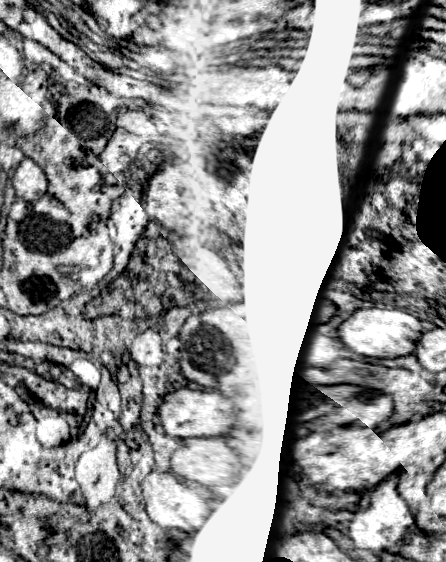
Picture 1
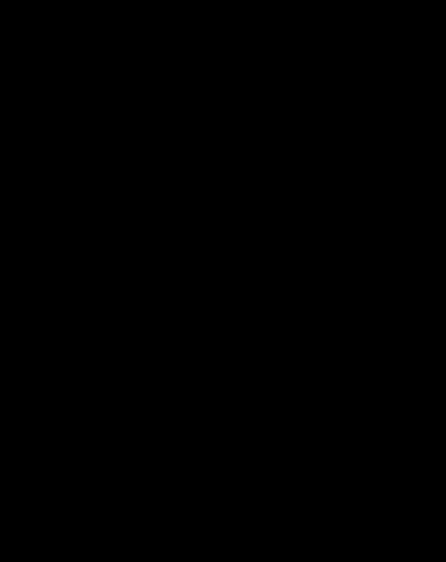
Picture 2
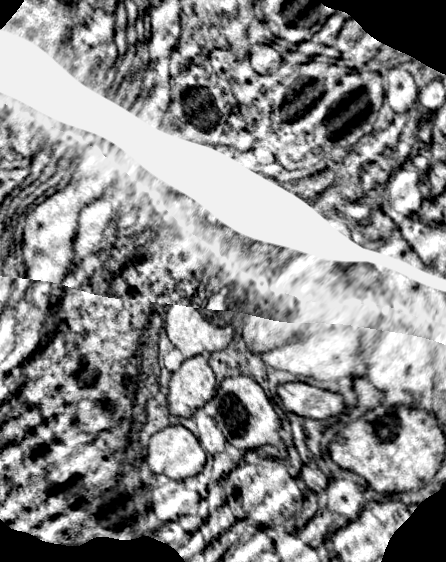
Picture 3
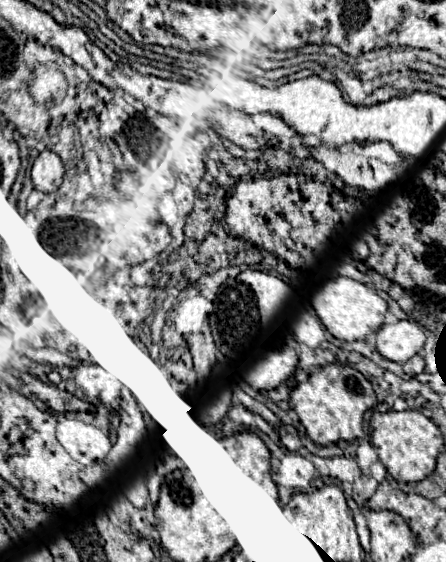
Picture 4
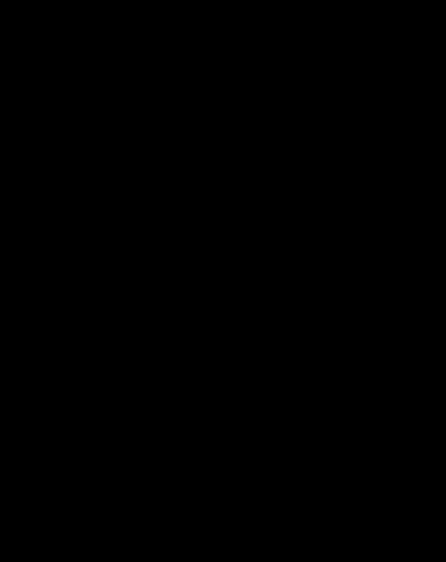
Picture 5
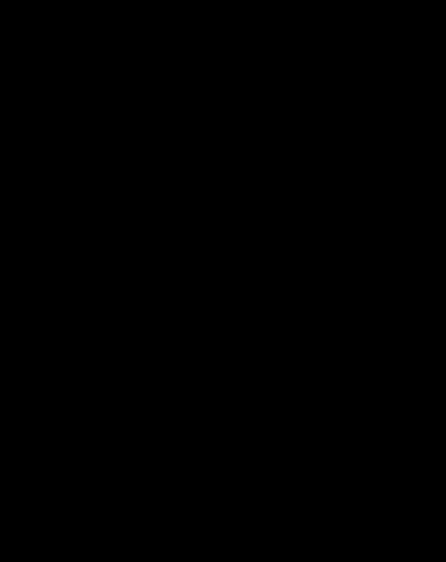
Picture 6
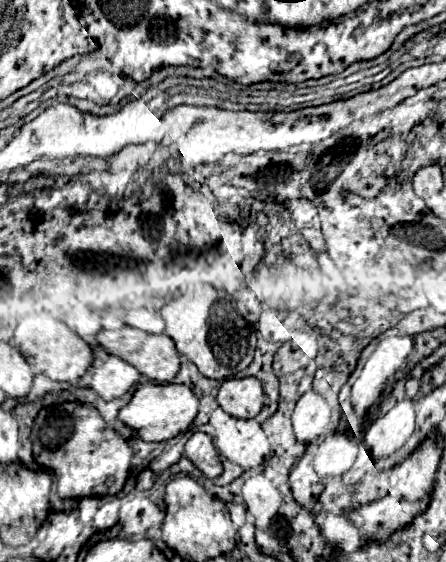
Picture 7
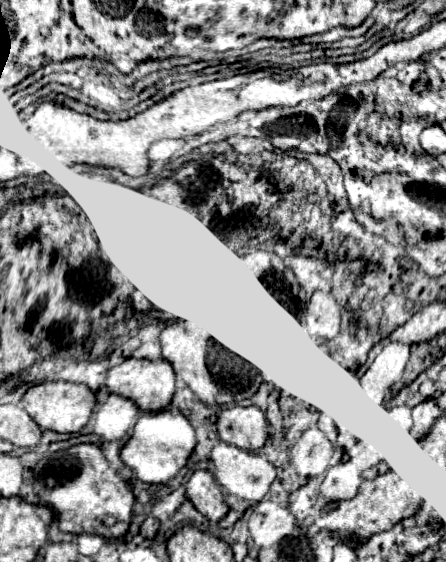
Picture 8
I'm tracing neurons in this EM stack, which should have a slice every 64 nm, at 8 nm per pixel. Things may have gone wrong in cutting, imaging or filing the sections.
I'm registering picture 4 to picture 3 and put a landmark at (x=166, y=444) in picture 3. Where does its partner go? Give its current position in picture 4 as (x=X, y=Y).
(x=348, y=293)

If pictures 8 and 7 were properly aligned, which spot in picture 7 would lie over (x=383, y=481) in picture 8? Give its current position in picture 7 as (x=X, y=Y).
(x=397, y=478)

